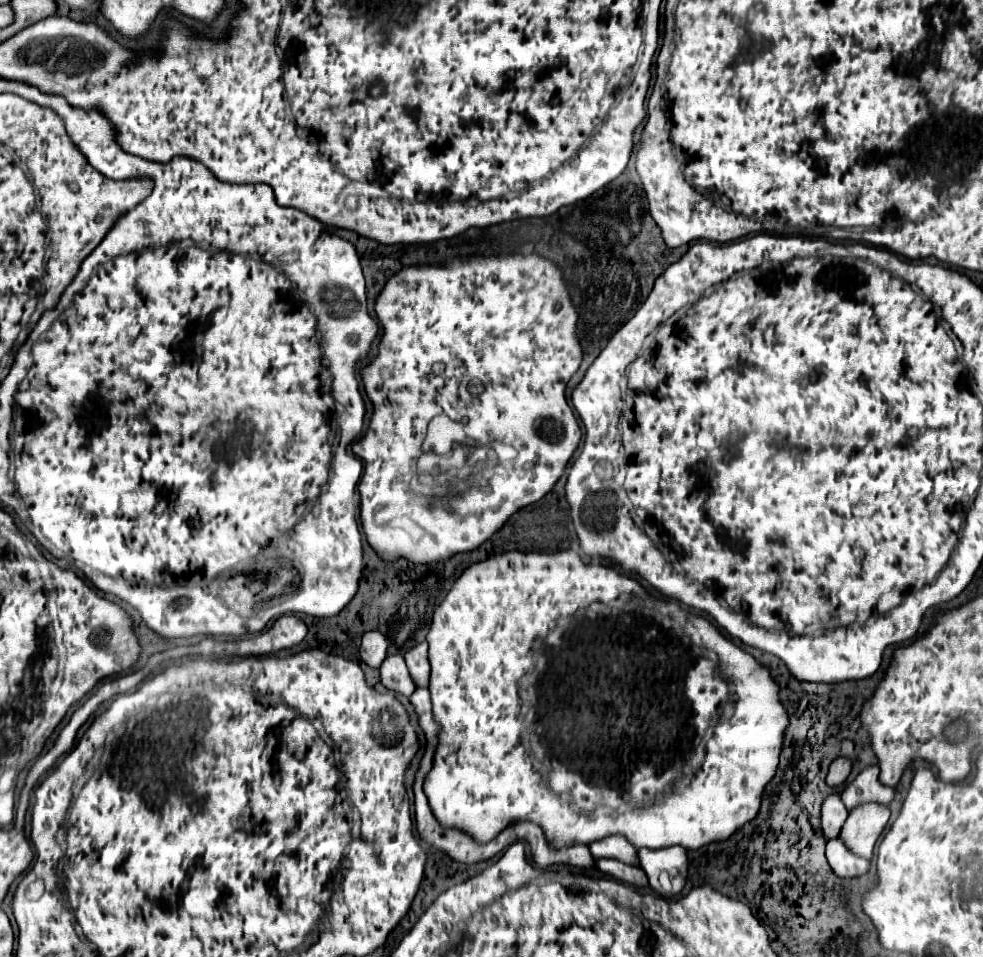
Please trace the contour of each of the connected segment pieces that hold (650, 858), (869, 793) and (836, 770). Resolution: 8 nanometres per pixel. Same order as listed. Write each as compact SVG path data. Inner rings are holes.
M671 846L671 848L661 848L661 850L649 850L649 848L641 848L639 852L639 860L641 860L641 868L647 872L649 884L655 892L659 892L663 896L663 888L659 884L659 876L661 872L667 872L671 876L671 884L673 890L669 892L669 898L679 894L685 886L687 880L687 870L689 870L689 860L687 860L687 852L679 846Z
M879 766L865 768L843 792L841 800L847 810L857 808L859 804L877 802L883 806L889 806L895 796L895 788L889 788L879 782Z
M835 758L835 762L829 768L829 774L827 774L827 784L831 788L841 786L849 774L851 774L851 760L849 758Z

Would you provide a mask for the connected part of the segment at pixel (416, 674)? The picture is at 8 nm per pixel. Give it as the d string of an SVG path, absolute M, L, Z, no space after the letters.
M421 642L405 654L405 662L415 686L429 686L429 660L427 660L427 644Z

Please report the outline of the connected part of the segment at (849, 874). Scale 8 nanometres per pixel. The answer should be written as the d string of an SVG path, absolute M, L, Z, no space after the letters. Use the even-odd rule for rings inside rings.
M841 838L827 842L827 860L831 870L839 878L857 878L869 872L869 862L861 860L853 852L847 852L847 848L843 848Z

